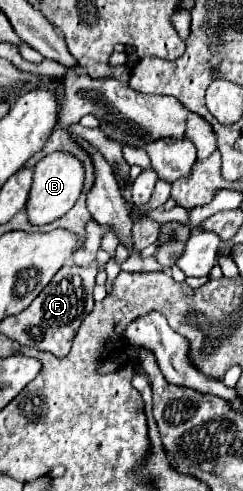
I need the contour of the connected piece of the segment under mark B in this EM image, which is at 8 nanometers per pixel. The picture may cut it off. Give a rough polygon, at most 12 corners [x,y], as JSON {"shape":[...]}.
{"shape":[[54,152],[34,166],[26,212],[62,218],[84,186],[82,162]]}

